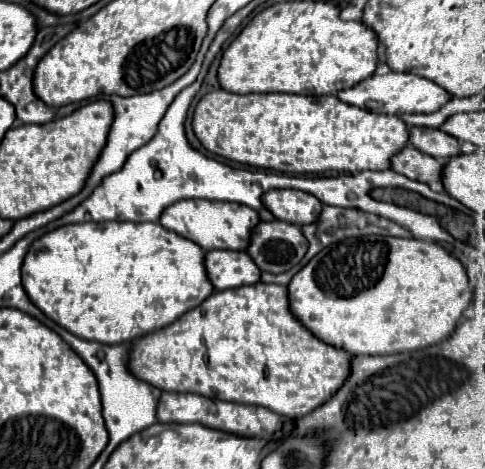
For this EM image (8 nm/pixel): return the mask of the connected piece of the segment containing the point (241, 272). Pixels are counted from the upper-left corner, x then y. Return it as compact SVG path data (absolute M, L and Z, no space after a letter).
M210 250L204 256L204 266L214 290L248 286L260 280L260 270L246 252Z

